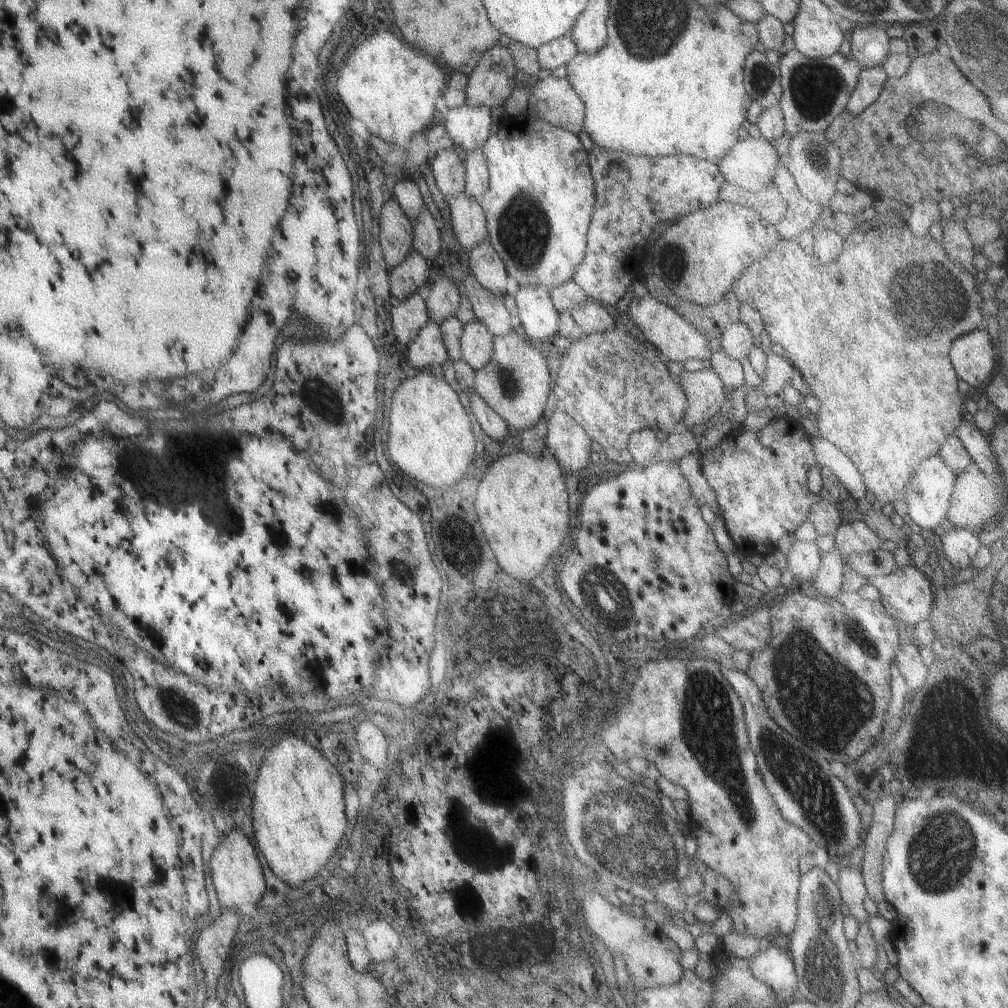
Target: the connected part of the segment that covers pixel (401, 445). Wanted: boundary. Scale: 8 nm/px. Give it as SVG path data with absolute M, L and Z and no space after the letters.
M425 369L416 371L413 376L401 380L391 392L391 408L387 414L387 454L407 476L433 488L450 488L473 472L474 436L469 429L467 414L448 383Z

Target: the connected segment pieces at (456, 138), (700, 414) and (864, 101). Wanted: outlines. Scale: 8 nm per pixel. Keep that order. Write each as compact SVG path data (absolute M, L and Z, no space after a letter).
M465 104L447 109L443 120L447 138L465 153L480 150L490 135L489 127L492 123L489 109L485 106L472 107Z
M708 365L701 370L691 372L682 369L676 381L681 385L683 396L685 396L685 412L680 421L682 428L689 429L694 425L702 426L716 414L721 408L723 400L728 397L729 391L725 389L719 376Z
M881 65L863 68L857 76L857 84L853 86L850 97L847 99L845 112L849 116L857 116L861 110L865 110L881 92L885 80L887 80L887 76Z

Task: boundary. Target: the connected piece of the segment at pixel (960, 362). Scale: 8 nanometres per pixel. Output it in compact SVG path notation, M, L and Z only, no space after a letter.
M984 328L961 334L949 346L947 352L953 372L972 391L979 391L989 380L995 364L995 354Z

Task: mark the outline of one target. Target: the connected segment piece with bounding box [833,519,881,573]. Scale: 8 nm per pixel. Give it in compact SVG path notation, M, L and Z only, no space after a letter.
M854 520L849 524L839 523L834 535L833 550L837 550L837 554L841 556L841 564L843 572L851 572L851 568L847 566L847 558L851 554L867 554L878 549L881 542L880 538L867 528L867 524L863 521Z

